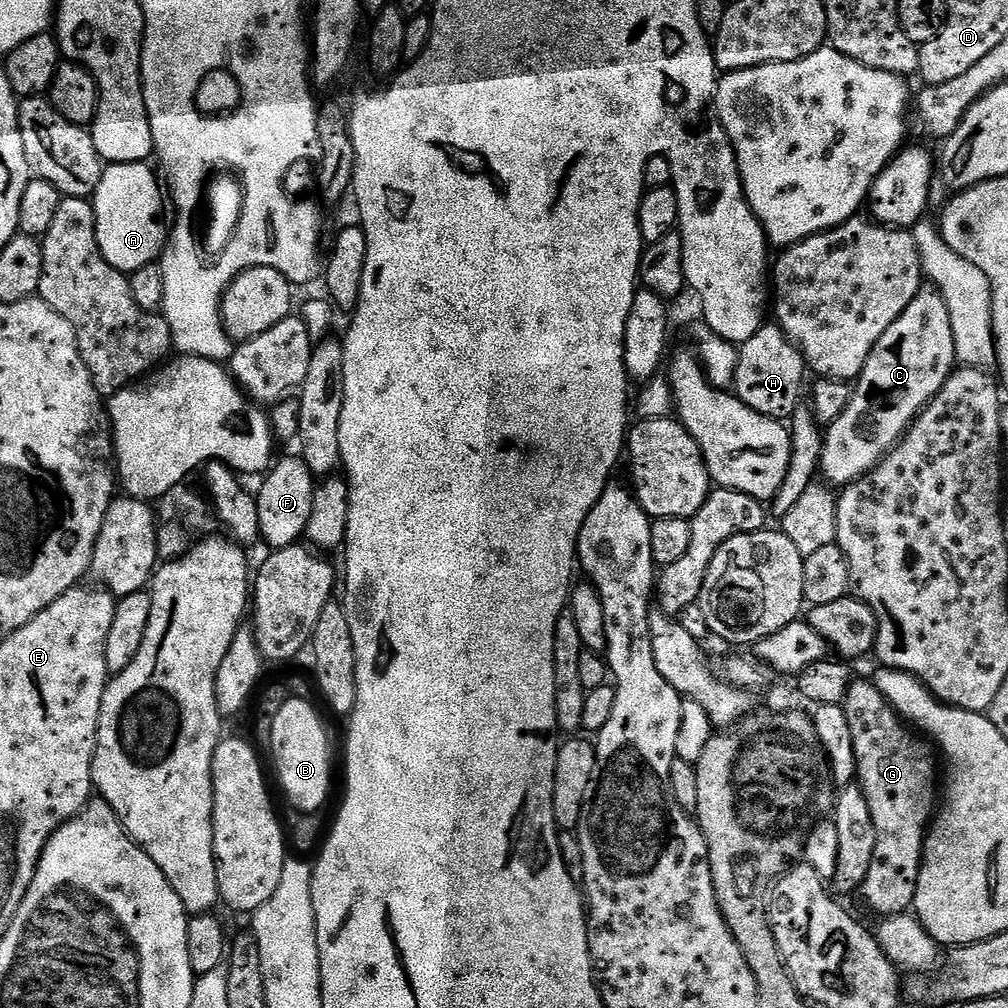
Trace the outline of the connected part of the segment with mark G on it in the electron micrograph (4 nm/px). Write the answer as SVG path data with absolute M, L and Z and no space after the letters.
M853 679L842 707L846 722L850 722L850 738L854 738L856 780L870 806L870 818L874 818L876 831L874 862L870 862L870 874L866 874L862 885L864 900L870 911L877 912L877 917L902 916L916 903L920 859L924 856L924 837L928 835L938 808L938 756L933 745L923 735L913 731L900 713L893 710L890 702L886 702L871 679Z

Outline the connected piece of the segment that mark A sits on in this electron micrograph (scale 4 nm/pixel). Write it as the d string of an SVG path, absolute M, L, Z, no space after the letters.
M147 163L108 164L94 193L98 246L102 250L106 262L110 262L110 266L114 266L125 274L130 274L147 264L157 263L168 238L169 229L166 227L166 216L164 220L166 196L162 191L162 184L157 173L155 171L152 173L148 167Z

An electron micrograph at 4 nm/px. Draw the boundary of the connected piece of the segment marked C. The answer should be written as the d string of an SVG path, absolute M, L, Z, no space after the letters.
M931 286L921 287L920 293L914 298L914 302L910 302L910 306L906 306L906 310L902 310L898 322L894 322L894 326L890 326L890 330L886 330L886 334L882 334L882 338L878 338L874 350L870 350L870 358L866 358L866 366L862 370L860 377L855 381L850 406L846 406L846 410L836 421L827 425L826 431L824 432L824 449L822 450L822 458L820 459L820 472L822 473L823 479L827 481L829 485L843 486L851 484L852 481L857 480L859 476L864 476L866 473L872 471L872 469L896 447L896 443L905 436L908 432L908 428L916 421L921 410L944 389L944 384L948 381L948 377L952 375L956 367L954 330L950 330L950 310L946 310L946 302L942 298L942 294L937 292L935 288Z

